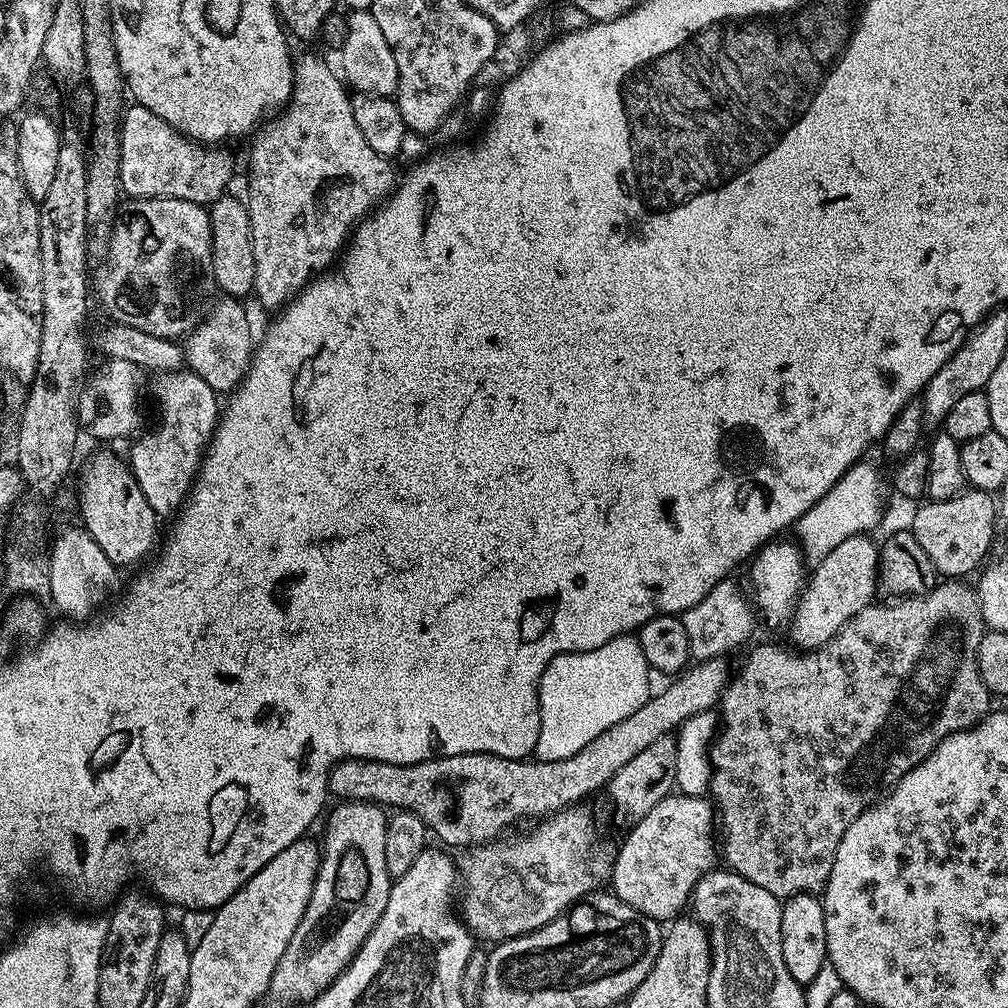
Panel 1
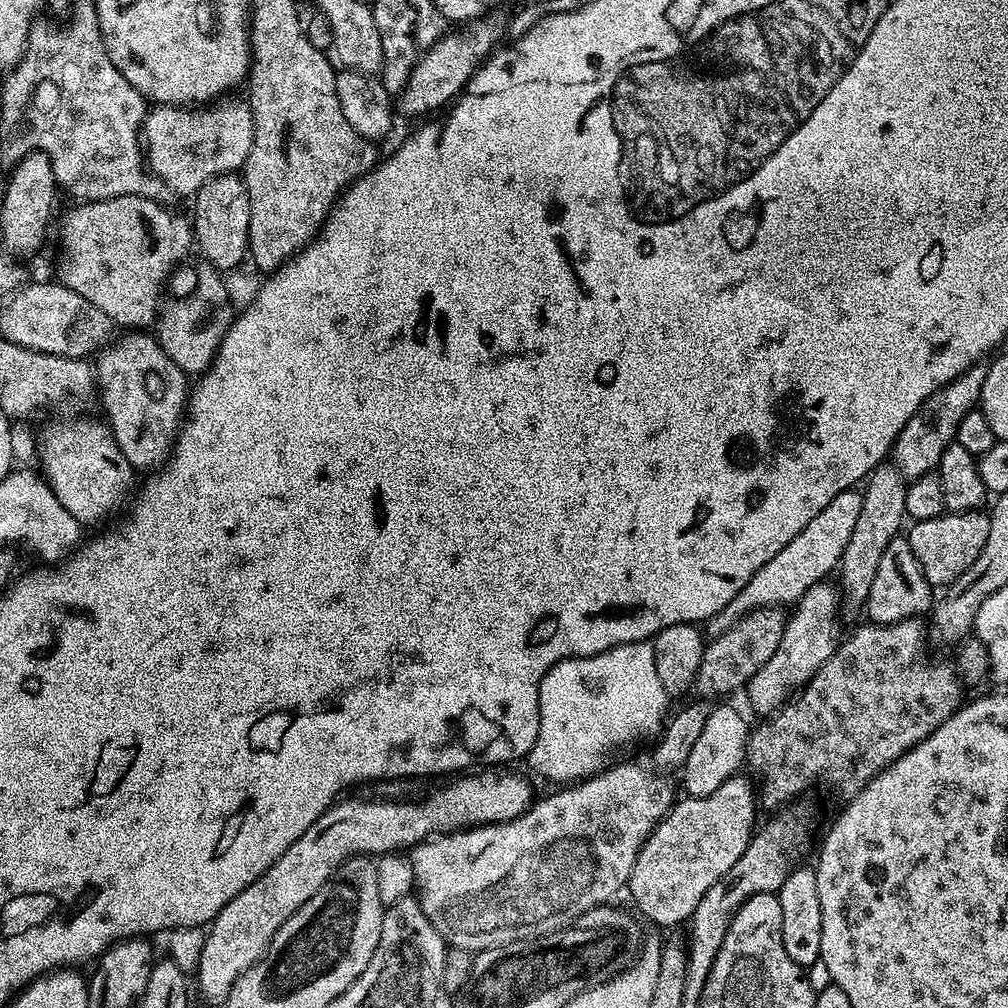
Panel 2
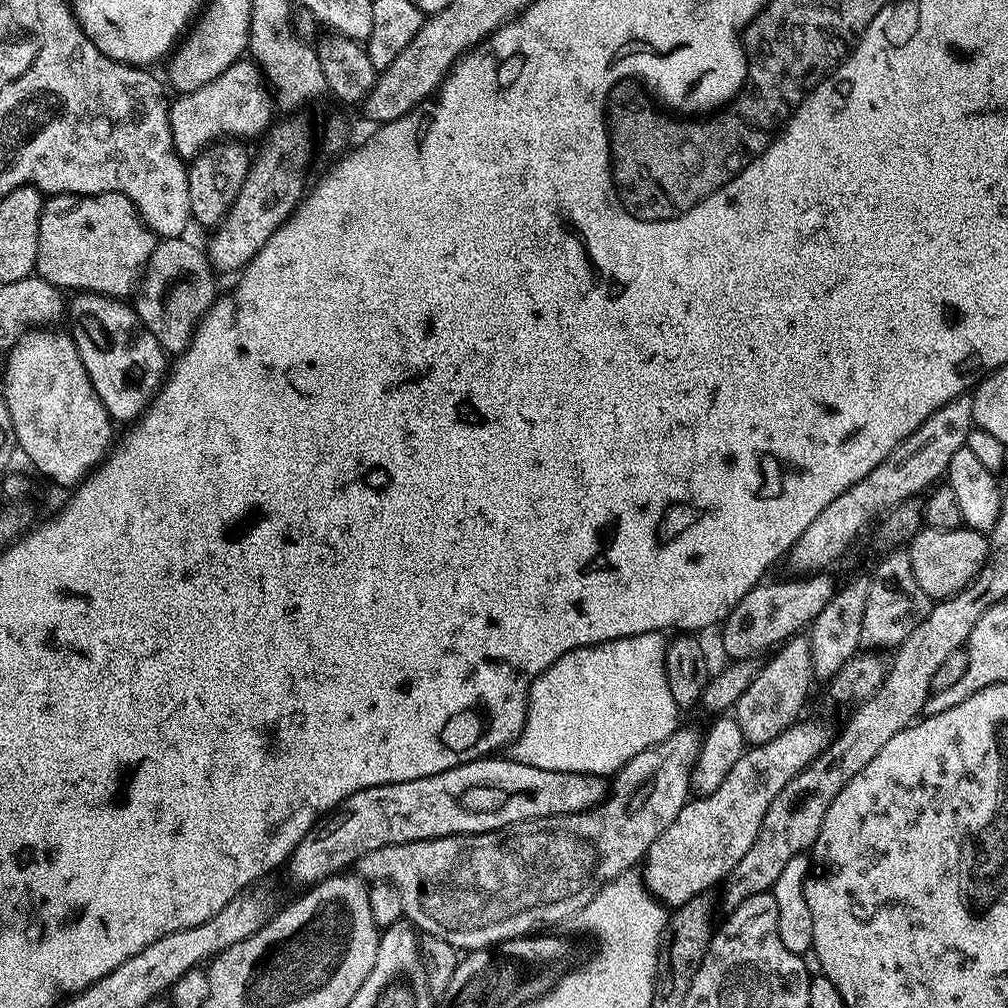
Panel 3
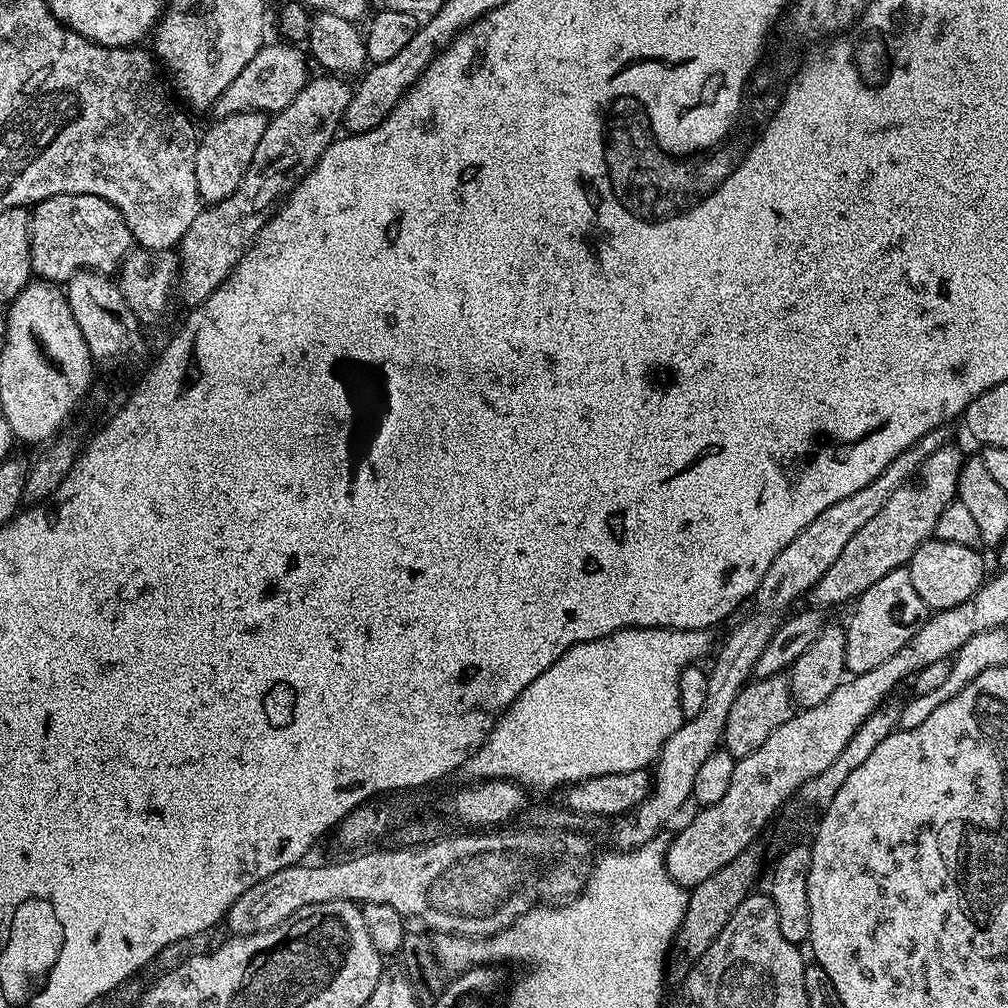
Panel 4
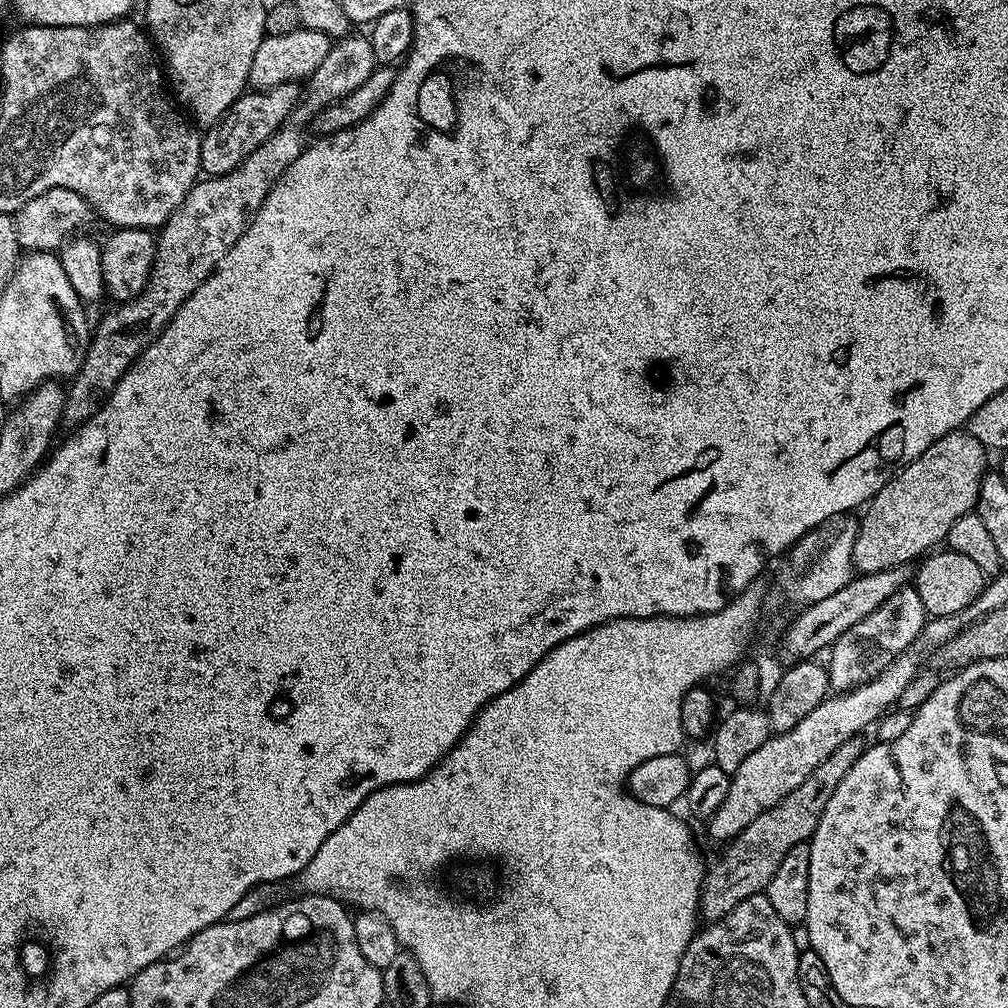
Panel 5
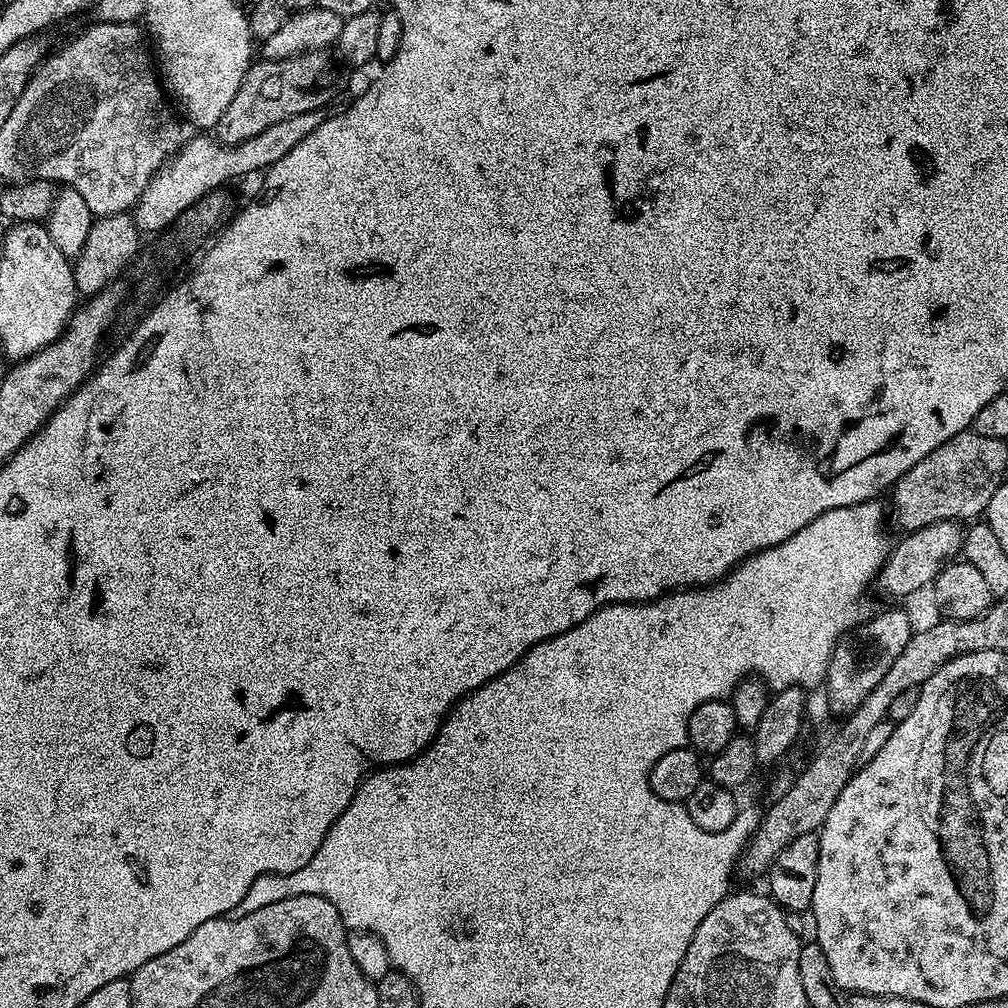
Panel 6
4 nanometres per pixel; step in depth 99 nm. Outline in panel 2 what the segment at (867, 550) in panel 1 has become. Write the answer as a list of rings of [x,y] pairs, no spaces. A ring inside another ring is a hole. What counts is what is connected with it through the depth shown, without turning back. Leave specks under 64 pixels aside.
[[[821,582],[810,586],[794,604],[790,615],[784,621],[782,638],[778,642],[778,650],[750,678],[746,686],[748,704],[757,712],[757,717],[767,718],[777,712],[783,704],[787,704],[819,668],[834,654],[840,632],[842,616],[842,596],[835,583]]]

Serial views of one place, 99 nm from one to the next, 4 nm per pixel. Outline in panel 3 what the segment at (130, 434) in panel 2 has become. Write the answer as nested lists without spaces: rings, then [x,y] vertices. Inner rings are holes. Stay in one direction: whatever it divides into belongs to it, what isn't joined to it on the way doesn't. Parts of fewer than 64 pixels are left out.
[[[82,292],[75,297],[76,320],[88,340],[80,340],[80,357],[113,421],[139,421],[152,406],[170,371],[170,360],[131,303],[114,296]]]

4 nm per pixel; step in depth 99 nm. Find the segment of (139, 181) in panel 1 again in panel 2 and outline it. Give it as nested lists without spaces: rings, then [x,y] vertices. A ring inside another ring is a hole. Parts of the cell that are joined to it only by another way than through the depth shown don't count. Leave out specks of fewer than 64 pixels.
[[[221,98],[215,102],[209,103],[207,106],[177,106],[174,104],[161,104],[153,107],[148,115],[144,118],[144,126],[142,129],[142,152],[146,157],[146,167],[153,176],[158,177],[161,182],[169,189],[171,193],[180,196],[195,197],[196,192],[206,181],[215,176],[226,176],[236,174],[241,171],[246,162],[246,154],[250,154],[250,146],[254,146],[254,122],[252,121],[252,112],[248,108],[247,99],[228,100],[229,98]]]

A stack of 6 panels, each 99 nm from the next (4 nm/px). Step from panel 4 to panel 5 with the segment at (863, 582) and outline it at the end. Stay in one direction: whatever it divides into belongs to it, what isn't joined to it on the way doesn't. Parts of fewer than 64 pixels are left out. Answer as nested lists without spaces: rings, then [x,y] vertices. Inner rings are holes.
[[[957,430],[938,438],[938,442],[930,445],[922,455],[914,458],[914,462],[901,468],[892,478],[891,484],[882,486],[876,497],[868,501],[863,509],[864,517],[858,520],[852,566],[857,573],[877,572],[901,566],[911,565],[919,561],[925,554],[931,553],[939,542],[947,541],[950,526],[962,518],[962,514],[973,511],[978,502],[980,484],[989,467],[989,453],[967,430]]]

